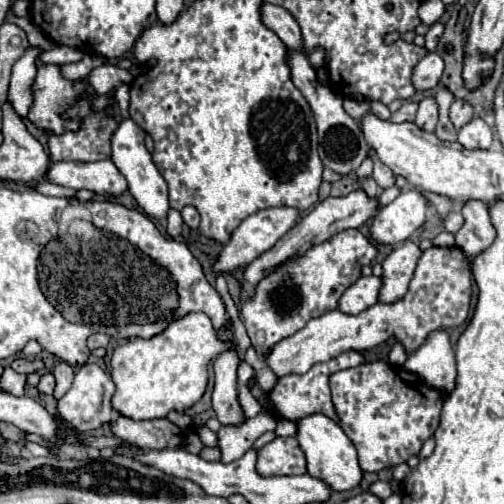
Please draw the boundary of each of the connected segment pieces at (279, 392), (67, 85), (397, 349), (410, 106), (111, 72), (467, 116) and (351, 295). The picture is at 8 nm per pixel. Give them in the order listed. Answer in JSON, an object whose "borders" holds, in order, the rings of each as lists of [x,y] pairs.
{"borders":[[[[343,352],[339,354],[337,358],[329,360],[329,362],[323,362],[323,364],[315,364],[309,372],[305,374],[289,374],[289,376],[283,376],[277,380],[275,388],[269,392],[269,402],[275,410],[275,414],[279,418],[287,418],[287,420],[299,420],[303,418],[303,414],[327,414],[329,418],[333,418],[337,422],[337,414],[335,414],[335,408],[333,408],[333,402],[331,402],[331,392],[329,392],[329,376],[335,372],[335,370],[345,370],[345,368],[351,368],[351,366],[359,366],[363,364],[365,358],[359,354],[359,352]]],[[[45,64],[39,68],[33,94],[35,102],[29,110],[29,120],[43,130],[55,130],[63,134],[67,130],[79,130],[77,120],[63,120],[59,114],[67,106],[75,104],[77,96],[85,90],[85,80],[65,80],[57,64]]],[[[393,342],[391,344],[391,352],[389,352],[389,362],[393,364],[393,366],[403,366],[405,364],[405,360],[407,360],[407,352],[405,352],[405,348],[403,348],[403,344],[401,342]]],[[[403,102],[403,106],[391,116],[393,122],[413,122],[417,114],[417,102]]],[[[97,66],[89,72],[87,80],[93,84],[93,88],[97,90],[97,94],[107,94],[109,90],[113,90],[115,86],[121,84],[129,84],[133,80],[133,76],[127,70],[119,70],[117,66]]],[[[455,100],[451,104],[451,122],[455,124],[455,128],[459,130],[463,124],[467,124],[473,118],[473,106],[465,100]]],[[[361,276],[355,284],[351,284],[343,296],[339,298],[339,306],[337,310],[343,314],[359,314],[363,310],[367,310],[369,306],[377,304],[377,296],[379,296],[379,286],[381,286],[381,278],[377,276]]]]}

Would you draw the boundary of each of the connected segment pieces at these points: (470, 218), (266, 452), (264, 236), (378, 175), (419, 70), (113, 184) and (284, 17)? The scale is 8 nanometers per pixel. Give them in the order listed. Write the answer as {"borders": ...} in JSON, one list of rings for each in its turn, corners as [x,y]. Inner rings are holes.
{"borders":[[[[467,200],[461,206],[461,214],[465,222],[455,234],[455,246],[465,254],[475,256],[495,240],[495,228],[489,220],[489,208],[481,200]]],[[[277,436],[257,452],[257,472],[261,476],[291,476],[305,474],[305,454],[297,438]]],[[[281,206],[281,208],[267,208],[267,210],[259,210],[255,214],[251,214],[249,218],[245,218],[237,228],[235,232],[231,234],[229,242],[223,244],[221,252],[219,252],[219,258],[215,258],[215,262],[211,264],[211,270],[215,274],[219,272],[231,272],[239,266],[247,266],[249,262],[253,262],[259,254],[267,252],[271,246],[275,246],[275,242],[287,234],[287,230],[291,230],[291,226],[295,226],[295,220],[297,220],[299,212],[297,210],[291,210],[287,206]]],[[[375,158],[375,166],[373,166],[373,180],[375,180],[381,188],[389,188],[389,186],[395,184],[393,172],[391,172],[387,166],[383,166],[383,162],[379,162],[377,158]]],[[[427,54],[413,70],[413,84],[417,90],[433,90],[443,74],[443,60],[439,54]]],[[[109,158],[99,162],[55,162],[47,172],[47,180],[73,190],[87,188],[101,196],[119,196],[127,190],[127,180]]],[[[263,4],[261,16],[263,16],[263,24],[269,26],[291,50],[303,52],[301,28],[287,10],[283,10],[281,6],[275,6],[275,4]]]]}

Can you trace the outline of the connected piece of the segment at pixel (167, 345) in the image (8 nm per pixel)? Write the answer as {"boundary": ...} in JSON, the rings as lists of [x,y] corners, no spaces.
{"boundary":[[[189,312],[151,338],[127,340],[117,346],[111,358],[111,376],[115,382],[113,408],[135,420],[165,418],[169,410],[183,412],[203,396],[209,362],[231,346],[229,340],[219,338],[205,312]]]}

